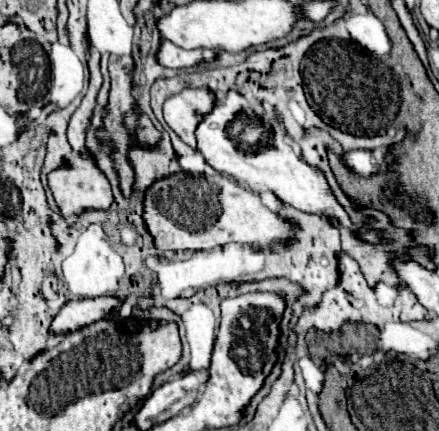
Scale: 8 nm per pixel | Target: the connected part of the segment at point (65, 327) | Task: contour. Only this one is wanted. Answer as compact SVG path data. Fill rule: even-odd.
M100 296L100 298L84 298L84 300L70 300L64 304L64 308L56 314L50 330L56 334L74 332L78 328L84 328L88 324L94 324L96 320L106 318L116 304L122 300L116 296Z

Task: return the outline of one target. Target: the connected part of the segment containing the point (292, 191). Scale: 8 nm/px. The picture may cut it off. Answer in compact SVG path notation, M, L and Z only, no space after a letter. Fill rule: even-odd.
M230 90L222 100L214 102L214 110L204 118L200 128L196 130L198 138L198 152L206 158L206 162L218 170L224 176L234 178L236 182L244 184L246 188L262 194L264 190L274 192L282 202L310 214L322 214L330 218L332 222L338 222L342 226L352 228L350 216L344 212L344 208L336 202L332 190L326 184L326 178L312 166L308 166L302 158L298 158L290 146L282 142L280 136L272 134L266 148L256 148L252 152L242 152L240 146L228 136L228 126L238 118L238 112L248 110L248 106L242 106L242 96L234 90Z

